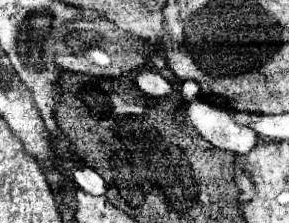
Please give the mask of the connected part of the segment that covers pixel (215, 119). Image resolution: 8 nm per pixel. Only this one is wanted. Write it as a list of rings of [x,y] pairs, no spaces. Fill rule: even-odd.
[[[194,99],[188,103],[188,123],[214,147],[234,151],[238,155],[248,153],[258,141],[258,133],[254,133],[254,129],[240,125],[234,121],[230,111],[204,99]]]

